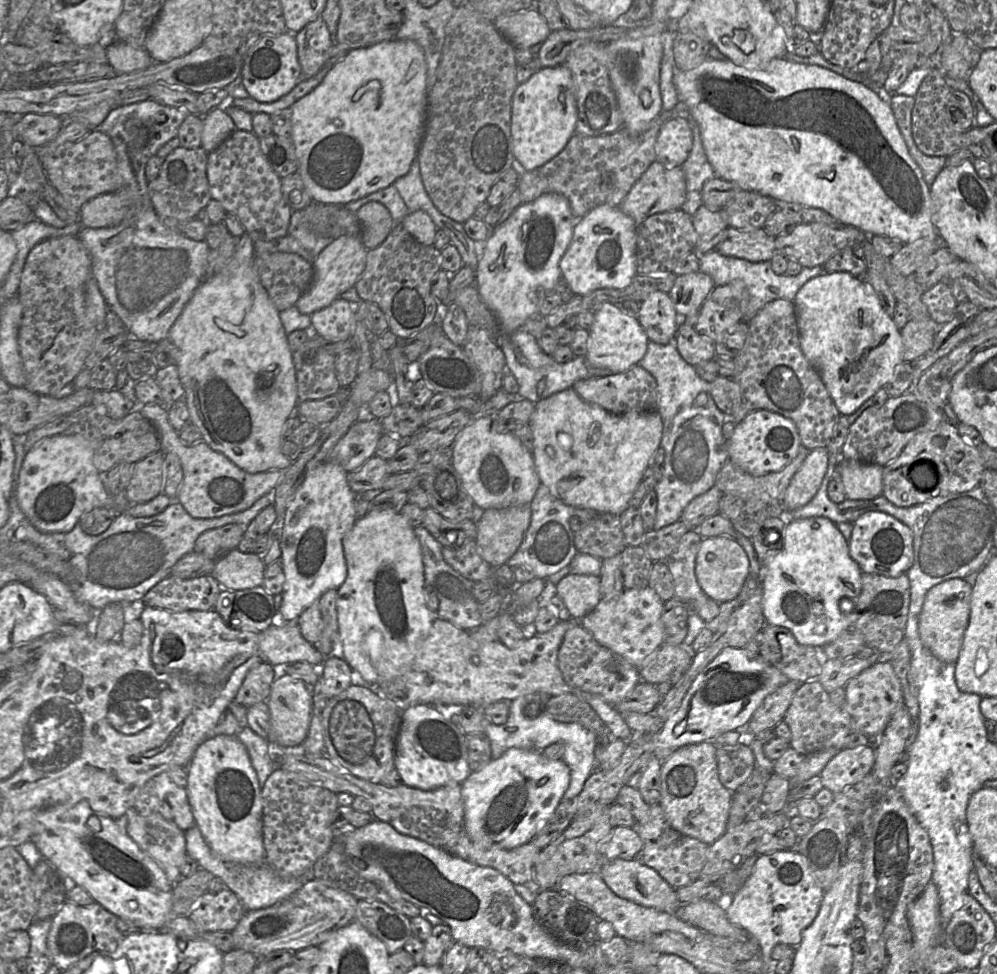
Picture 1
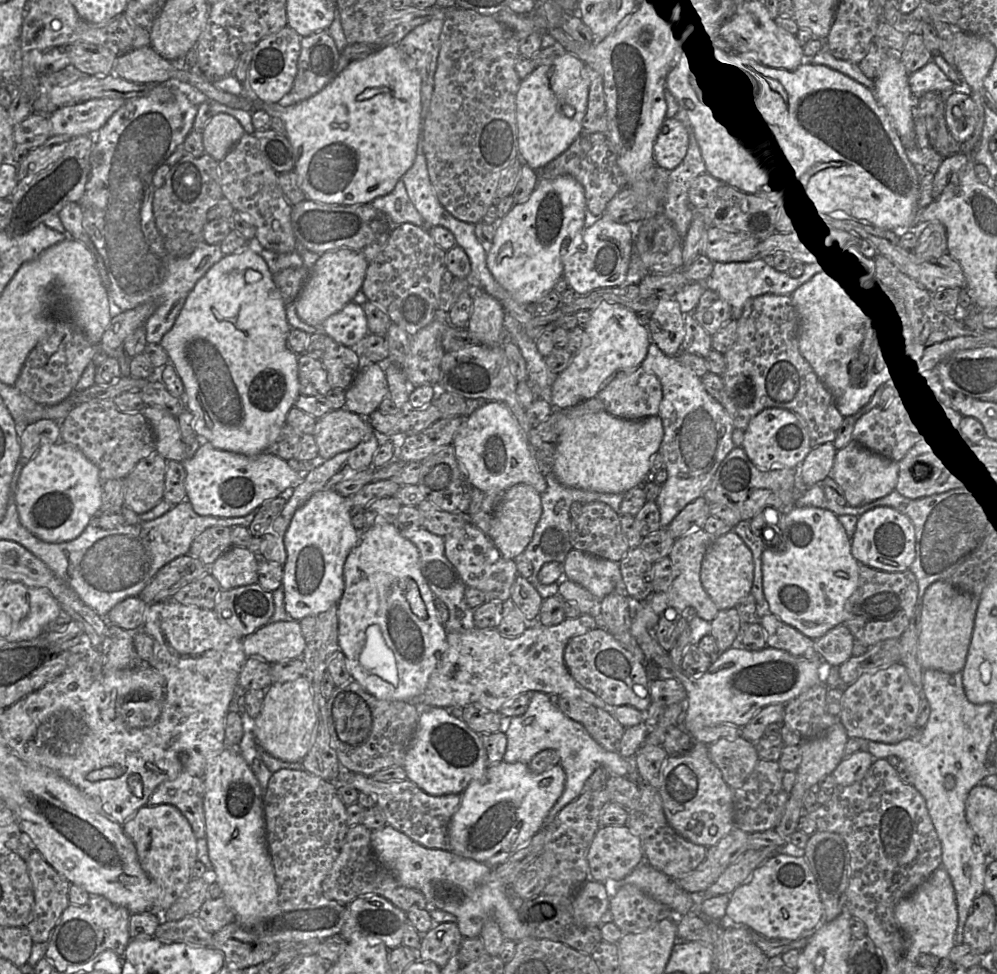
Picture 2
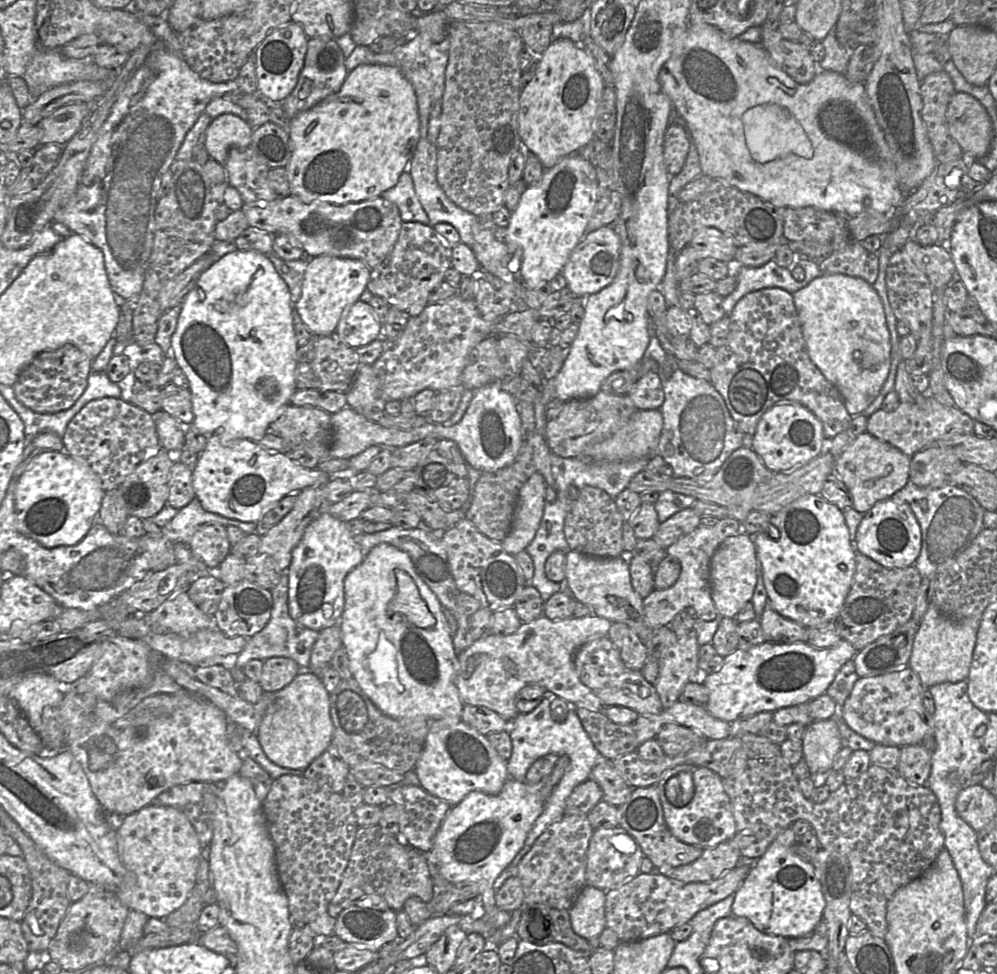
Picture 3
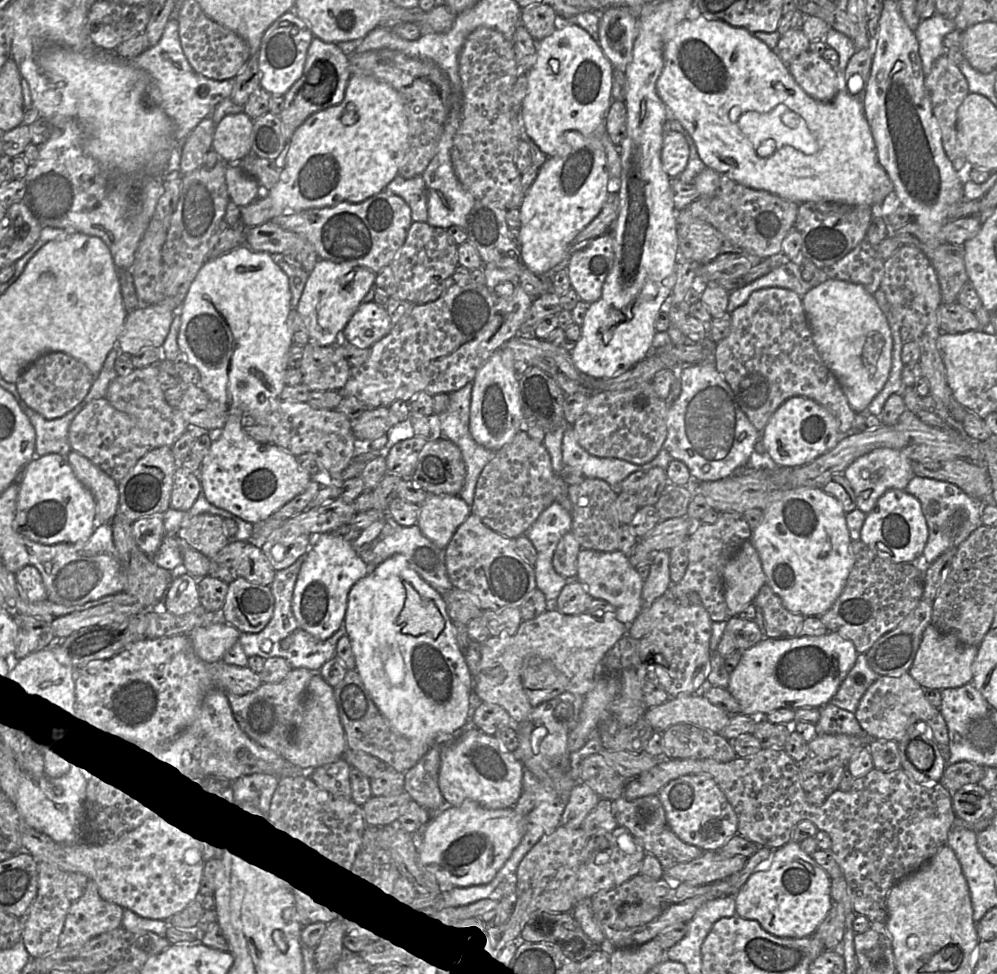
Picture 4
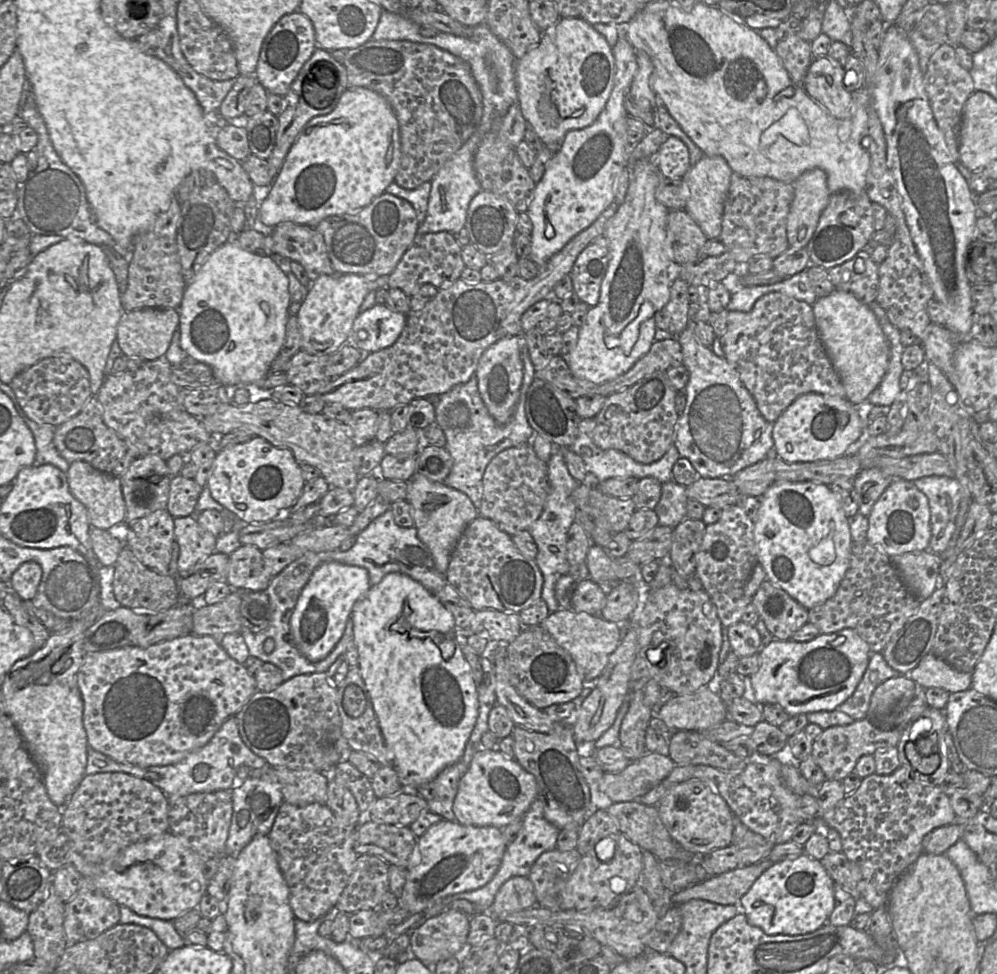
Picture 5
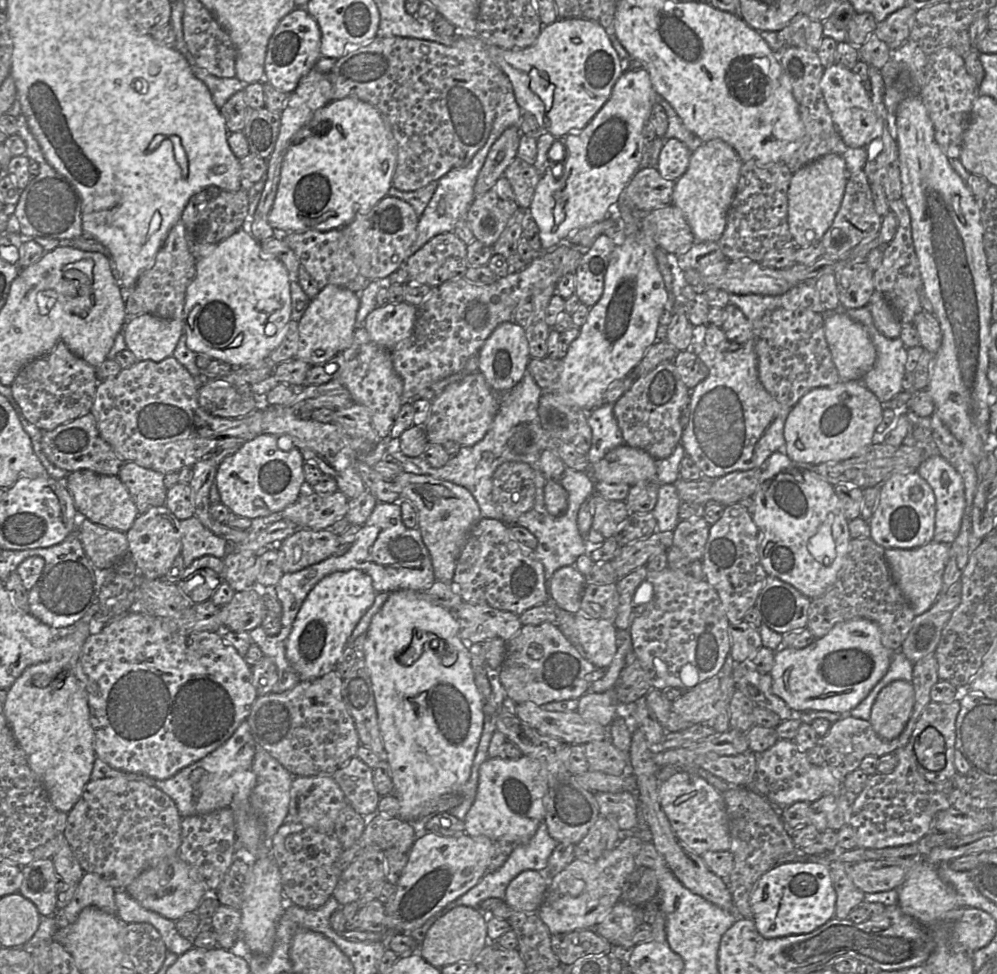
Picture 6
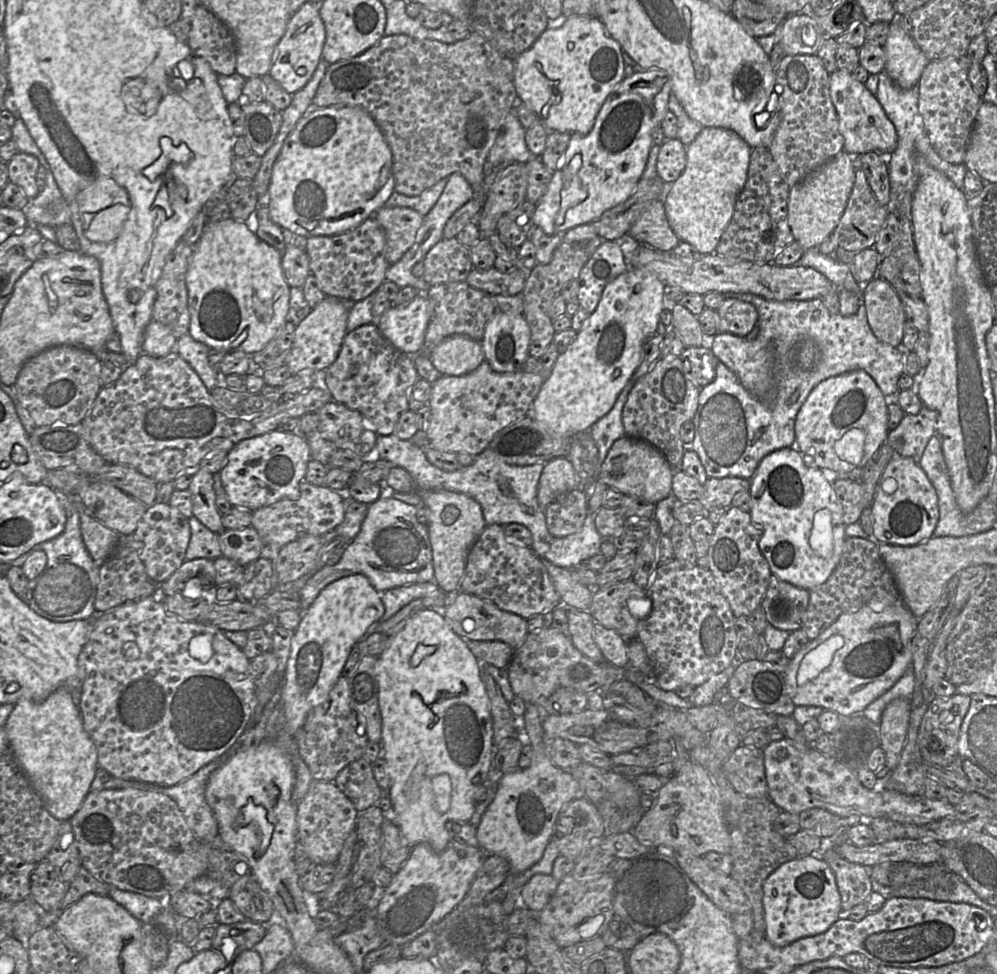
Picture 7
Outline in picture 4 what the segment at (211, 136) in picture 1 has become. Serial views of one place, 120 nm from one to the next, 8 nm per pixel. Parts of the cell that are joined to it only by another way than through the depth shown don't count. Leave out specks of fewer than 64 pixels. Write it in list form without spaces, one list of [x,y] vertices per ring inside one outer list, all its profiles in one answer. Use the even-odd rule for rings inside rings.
[[[244,112],[225,116],[215,127],[212,150],[227,165],[251,153],[253,120]]]

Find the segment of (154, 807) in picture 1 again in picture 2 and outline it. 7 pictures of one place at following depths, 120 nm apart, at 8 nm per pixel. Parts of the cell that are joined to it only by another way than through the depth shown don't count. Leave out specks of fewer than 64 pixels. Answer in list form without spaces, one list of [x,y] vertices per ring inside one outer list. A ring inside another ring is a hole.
[[[183,771],[177,778],[164,781],[153,791],[146,806],[175,806],[191,825],[197,839],[206,838],[203,800],[205,785],[199,778]]]

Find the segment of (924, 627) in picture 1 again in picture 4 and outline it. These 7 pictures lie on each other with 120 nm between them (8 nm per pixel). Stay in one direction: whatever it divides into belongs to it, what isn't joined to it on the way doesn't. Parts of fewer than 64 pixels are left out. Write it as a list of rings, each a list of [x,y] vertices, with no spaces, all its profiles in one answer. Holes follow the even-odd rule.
[[[930,624],[923,633],[908,673],[923,688],[942,690],[961,687],[972,681],[972,664],[977,652],[978,646],[965,645],[954,636],[943,634]]]

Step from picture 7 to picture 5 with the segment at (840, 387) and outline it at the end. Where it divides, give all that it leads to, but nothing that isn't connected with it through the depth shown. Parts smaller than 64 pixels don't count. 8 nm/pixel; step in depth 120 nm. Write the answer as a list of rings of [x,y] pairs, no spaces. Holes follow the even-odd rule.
[[[817,393],[802,394],[773,423],[773,448],[778,457],[787,463],[814,462],[844,456],[848,446],[858,440],[866,428],[859,416],[858,407],[846,398]]]

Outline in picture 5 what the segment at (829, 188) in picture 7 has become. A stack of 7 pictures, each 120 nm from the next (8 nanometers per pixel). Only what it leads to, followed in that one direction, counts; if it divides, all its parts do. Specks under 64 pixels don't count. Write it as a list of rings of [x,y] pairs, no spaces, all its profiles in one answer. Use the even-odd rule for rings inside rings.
[[[820,168],[802,173],[793,182],[793,188],[794,198],[787,216],[786,233],[789,246],[801,249],[813,236],[831,193],[827,186],[827,174]]]

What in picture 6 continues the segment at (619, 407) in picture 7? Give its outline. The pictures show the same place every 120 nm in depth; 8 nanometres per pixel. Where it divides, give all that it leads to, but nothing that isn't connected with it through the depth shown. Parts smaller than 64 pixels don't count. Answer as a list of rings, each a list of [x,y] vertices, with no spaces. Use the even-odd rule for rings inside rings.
[[[612,403],[604,404],[587,414],[587,422],[592,432],[592,444],[586,454],[590,465],[599,462],[610,450],[626,444],[613,407]]]

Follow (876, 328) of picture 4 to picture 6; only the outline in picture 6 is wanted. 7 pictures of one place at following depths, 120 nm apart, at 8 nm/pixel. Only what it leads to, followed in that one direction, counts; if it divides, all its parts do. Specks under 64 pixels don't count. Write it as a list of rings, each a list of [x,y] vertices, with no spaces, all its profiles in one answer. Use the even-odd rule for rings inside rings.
[[[844,311],[826,316],[824,330],[840,381],[861,381],[876,360],[867,331]]]

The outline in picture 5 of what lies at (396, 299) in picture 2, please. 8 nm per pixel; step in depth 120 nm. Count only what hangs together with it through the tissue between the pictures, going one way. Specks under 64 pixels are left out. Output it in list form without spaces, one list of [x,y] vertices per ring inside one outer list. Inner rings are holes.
[[[450,232],[417,233],[412,245],[389,275],[387,288],[399,288],[406,295],[411,296],[424,284],[432,284],[438,289],[452,284],[460,278],[465,267],[461,250],[462,247]]]

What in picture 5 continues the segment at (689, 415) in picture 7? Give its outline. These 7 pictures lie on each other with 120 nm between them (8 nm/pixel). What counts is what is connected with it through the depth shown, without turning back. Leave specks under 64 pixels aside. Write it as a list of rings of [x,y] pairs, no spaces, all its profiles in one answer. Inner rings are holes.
[[[657,371],[607,396],[602,409],[594,417],[593,443],[603,450],[619,450],[642,464],[659,460],[673,444],[674,427],[679,417],[675,408],[676,394],[666,372]]]

